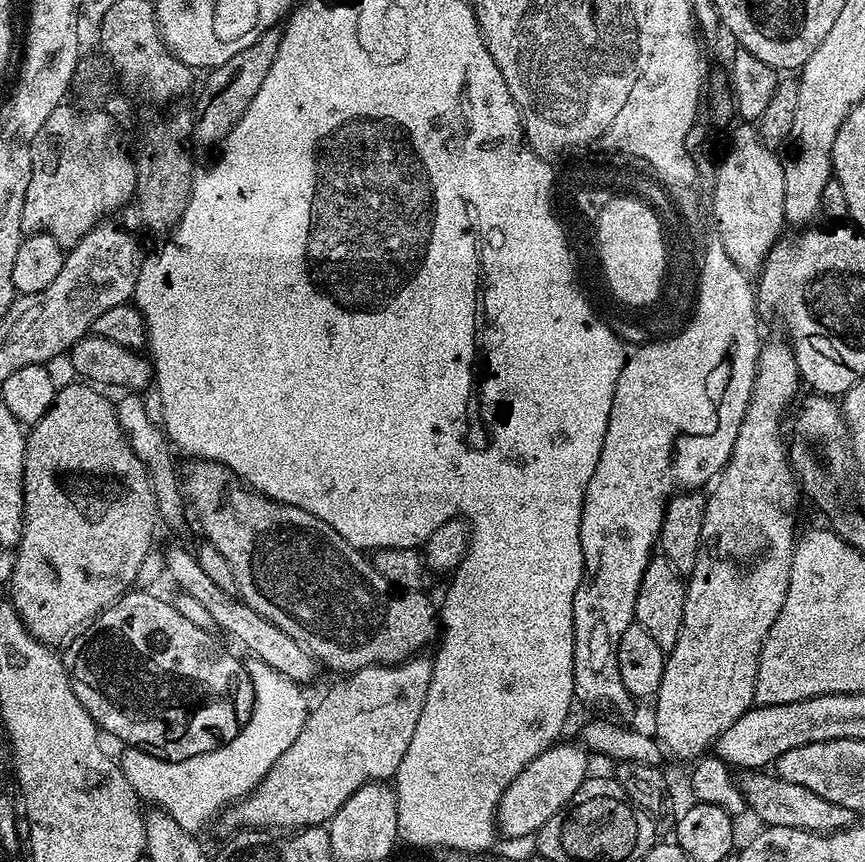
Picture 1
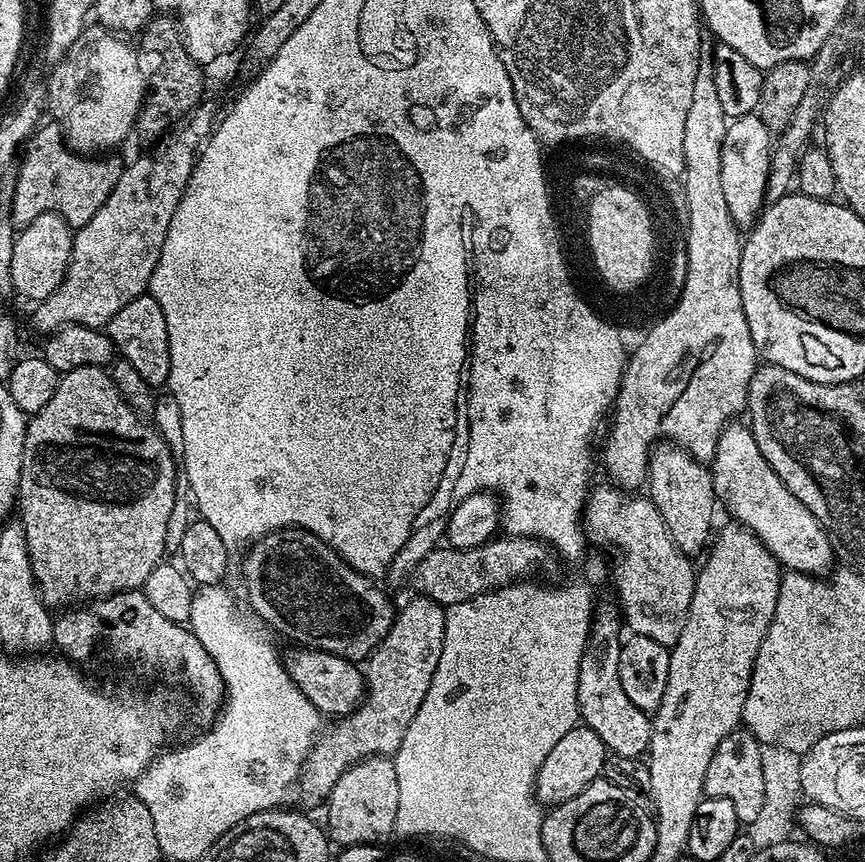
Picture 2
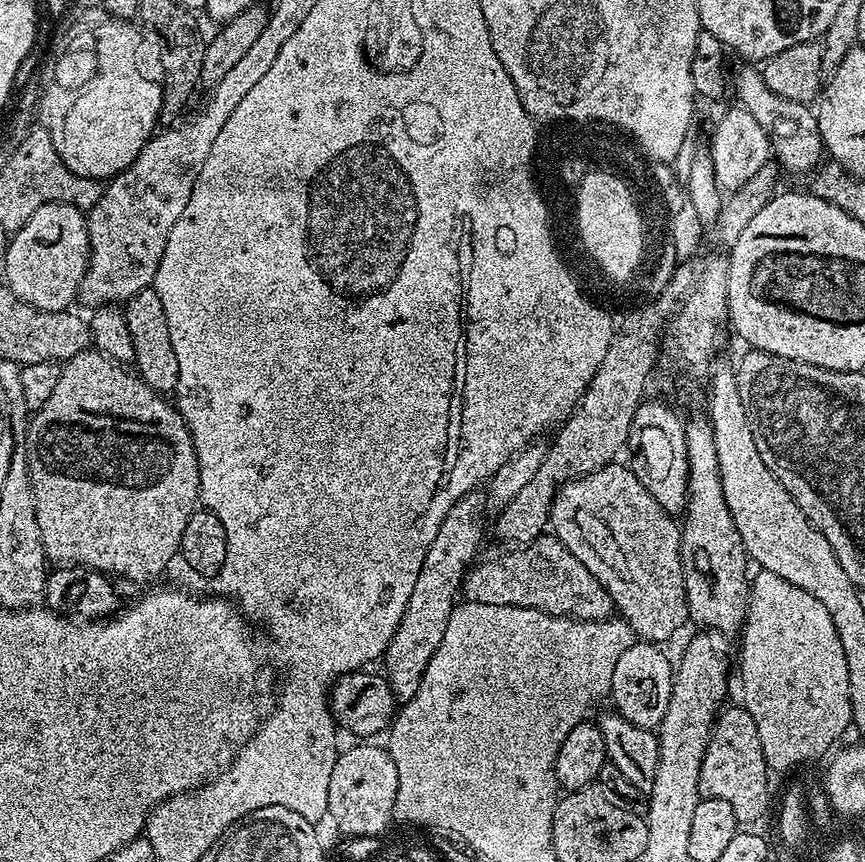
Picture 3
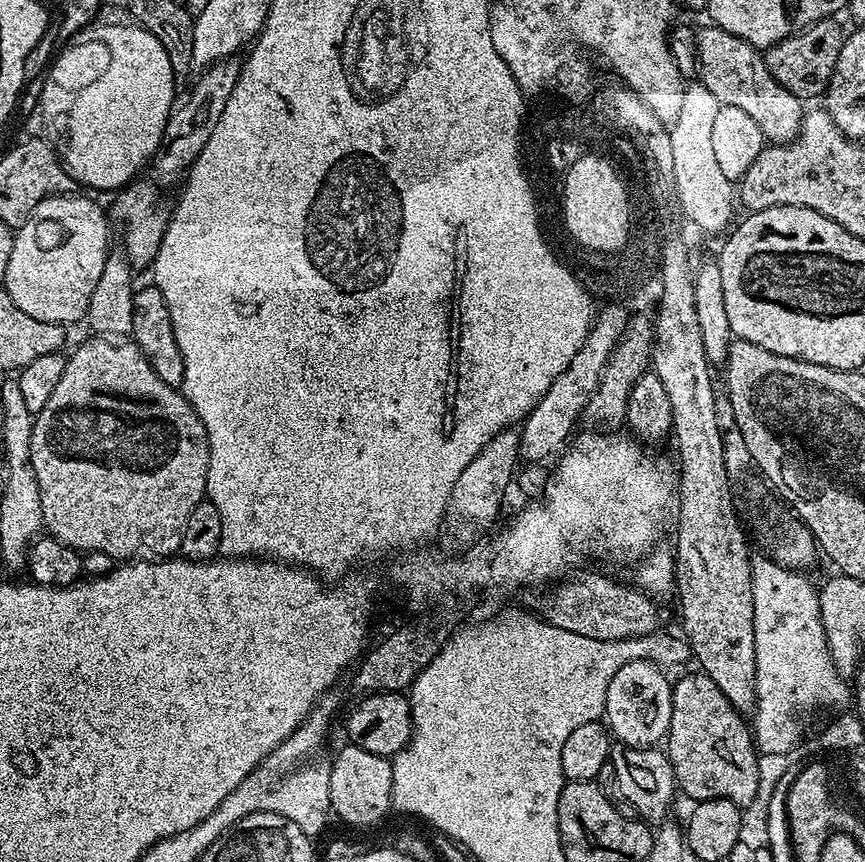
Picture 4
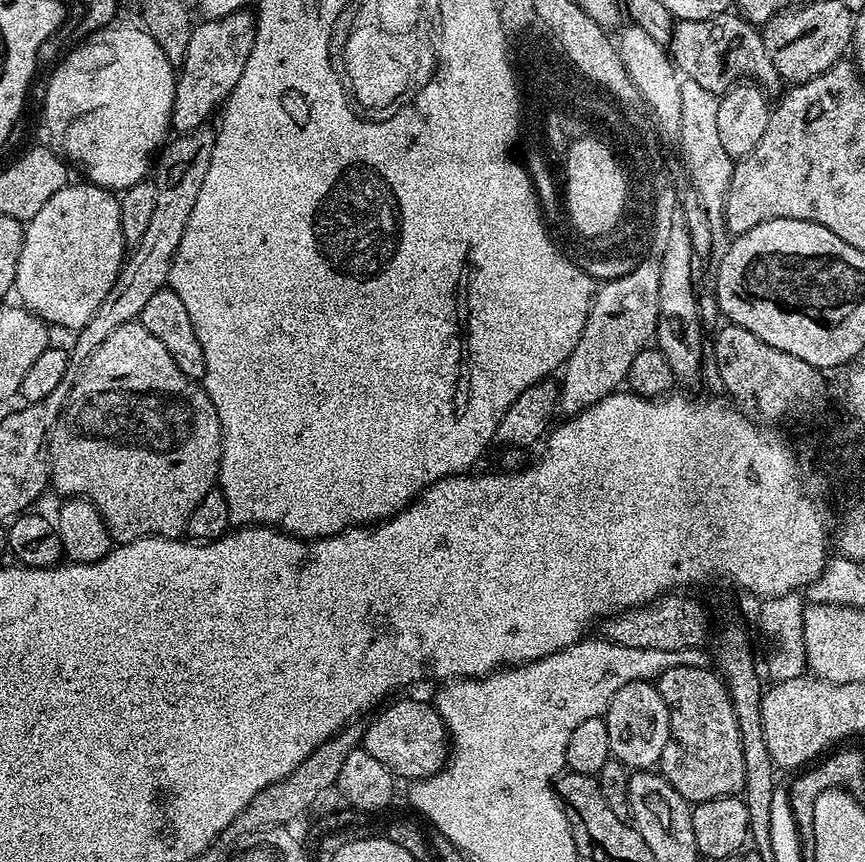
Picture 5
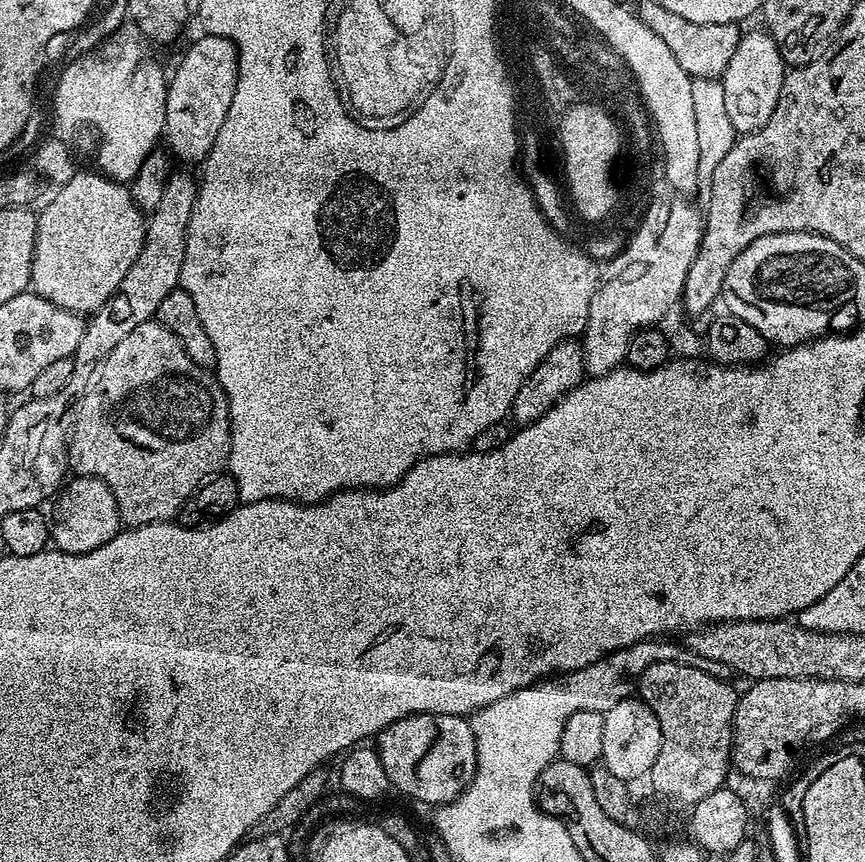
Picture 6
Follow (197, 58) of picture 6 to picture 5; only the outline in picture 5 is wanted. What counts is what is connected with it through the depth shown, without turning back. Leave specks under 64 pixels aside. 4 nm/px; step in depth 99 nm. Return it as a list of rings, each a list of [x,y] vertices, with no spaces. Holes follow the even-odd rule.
[[[251,11],[222,14],[216,20],[205,19],[203,23],[193,27],[184,63],[178,68],[171,117],[171,127],[177,133],[203,128],[212,115],[217,115],[234,86],[238,86],[238,78],[242,78],[242,70],[246,70],[246,62],[254,50],[256,18]]]

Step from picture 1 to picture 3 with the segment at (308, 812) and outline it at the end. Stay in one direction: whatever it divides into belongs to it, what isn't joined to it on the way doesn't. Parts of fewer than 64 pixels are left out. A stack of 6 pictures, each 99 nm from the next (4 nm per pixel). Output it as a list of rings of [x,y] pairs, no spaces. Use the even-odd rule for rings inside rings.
[[[479,491],[468,492],[454,506],[450,506],[450,514],[438,526],[438,534],[434,542],[426,550],[426,558],[422,562],[422,570],[418,570],[418,578],[414,581],[414,590],[410,590],[410,598],[404,605],[403,612],[400,613],[400,624],[396,627],[396,633],[390,638],[388,647],[384,650],[383,663],[388,663],[386,679],[389,687],[392,688],[392,695],[397,701],[405,702],[416,695],[419,683],[422,682],[423,672],[431,660],[431,656],[438,650],[439,643],[442,642],[446,632],[447,620],[454,607],[454,601],[458,596],[458,589],[461,587],[462,579],[469,564],[477,557],[476,547],[480,544],[480,539],[484,536],[484,524],[480,521],[480,512],[485,511],[484,498]]]

